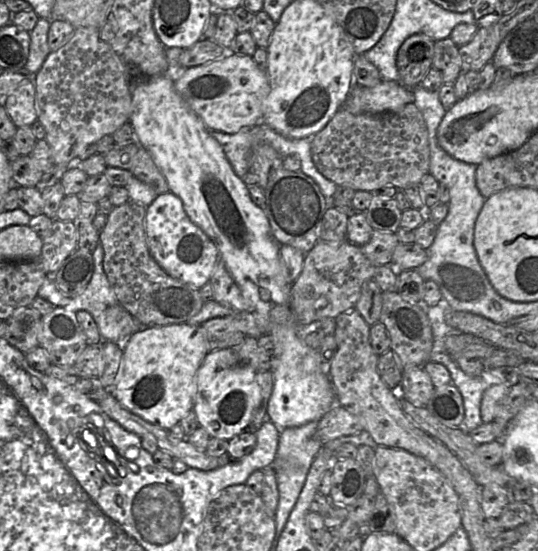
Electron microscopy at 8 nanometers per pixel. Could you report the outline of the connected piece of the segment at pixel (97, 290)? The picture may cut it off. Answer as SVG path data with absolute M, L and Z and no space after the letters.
M99 243L92 252L93 256L93 274L91 280L85 289L77 296L65 296L57 288L53 281L53 276L48 276L40 289L38 290L39 297L48 300L55 307L66 307L74 312L85 310L89 312L99 329L99 333L104 341L111 341L115 343L125 342L133 333L140 331L145 327L135 317L133 317L127 310L125 310L118 302L114 290L112 289L103 267L103 247Z

